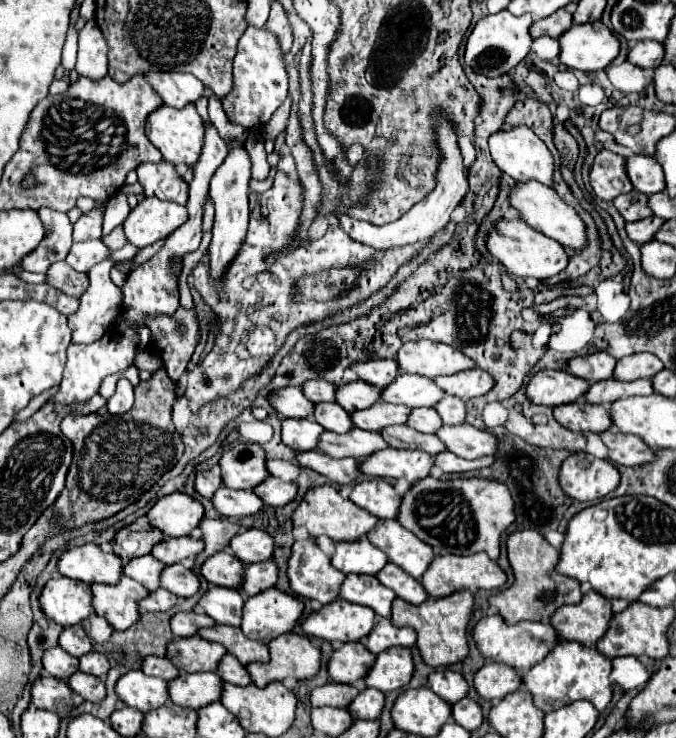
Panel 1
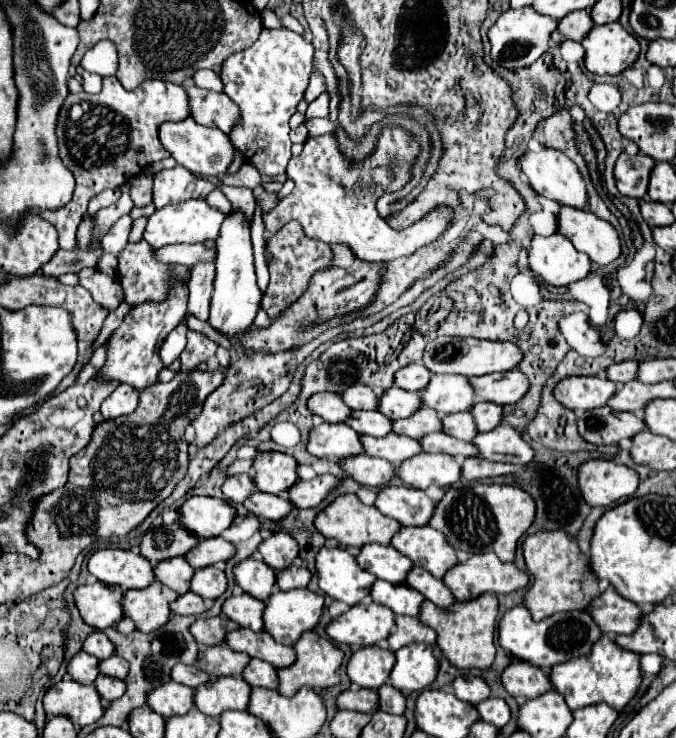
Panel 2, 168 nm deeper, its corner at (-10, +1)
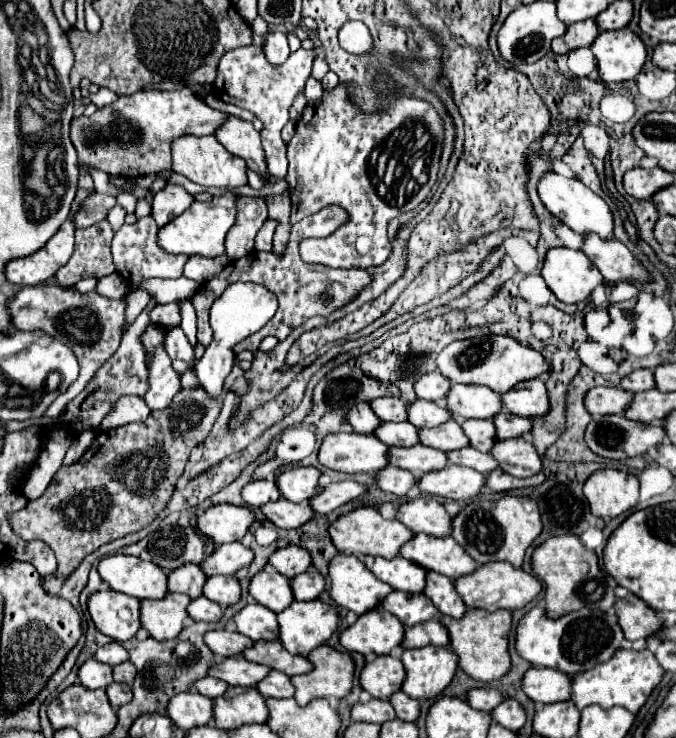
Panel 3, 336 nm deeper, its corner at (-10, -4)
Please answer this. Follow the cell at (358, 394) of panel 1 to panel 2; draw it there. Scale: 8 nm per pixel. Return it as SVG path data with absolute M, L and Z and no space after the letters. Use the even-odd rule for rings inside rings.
M392 387L392 389L384 391L384 395L380 399L380 413L384 413L390 419L404 419L404 417L420 411L420 407L424 407L420 403L420 395L404 391L400 387Z

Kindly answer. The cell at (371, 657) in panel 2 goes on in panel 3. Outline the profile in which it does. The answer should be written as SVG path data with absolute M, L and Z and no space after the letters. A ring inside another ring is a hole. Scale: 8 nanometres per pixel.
M376 656L362 668L360 686L374 698L388 698L400 690L404 674L404 666L398 658Z

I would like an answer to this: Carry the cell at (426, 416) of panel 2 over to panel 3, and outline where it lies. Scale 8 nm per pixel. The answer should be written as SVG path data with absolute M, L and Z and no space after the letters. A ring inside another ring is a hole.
M448 420L436 428L420 428L418 438L424 446L432 446L432 448L438 448L442 452L464 448L470 444L456 420Z

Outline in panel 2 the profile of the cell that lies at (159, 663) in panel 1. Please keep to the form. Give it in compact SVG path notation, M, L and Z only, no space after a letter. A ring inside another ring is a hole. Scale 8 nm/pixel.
M178 663L174 669L172 669L172 679L182 683L182 685L188 685L188 687L200 687L204 683L210 681L210 677L200 671L198 667L190 667L190 665L184 665L184 663Z

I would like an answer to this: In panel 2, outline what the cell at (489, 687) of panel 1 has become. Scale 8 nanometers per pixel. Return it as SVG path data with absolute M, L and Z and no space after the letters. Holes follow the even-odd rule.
M518 659L512 661L510 667L506 667L506 671L502 673L502 683L510 695L526 699L540 697L544 691L552 689L552 683L544 669L532 667L530 663Z

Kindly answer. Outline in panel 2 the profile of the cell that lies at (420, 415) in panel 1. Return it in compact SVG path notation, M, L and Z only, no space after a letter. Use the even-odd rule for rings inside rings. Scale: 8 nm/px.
M452 413L442 417L444 433L458 437L462 441L472 441L478 435L476 421L472 419L472 413Z

